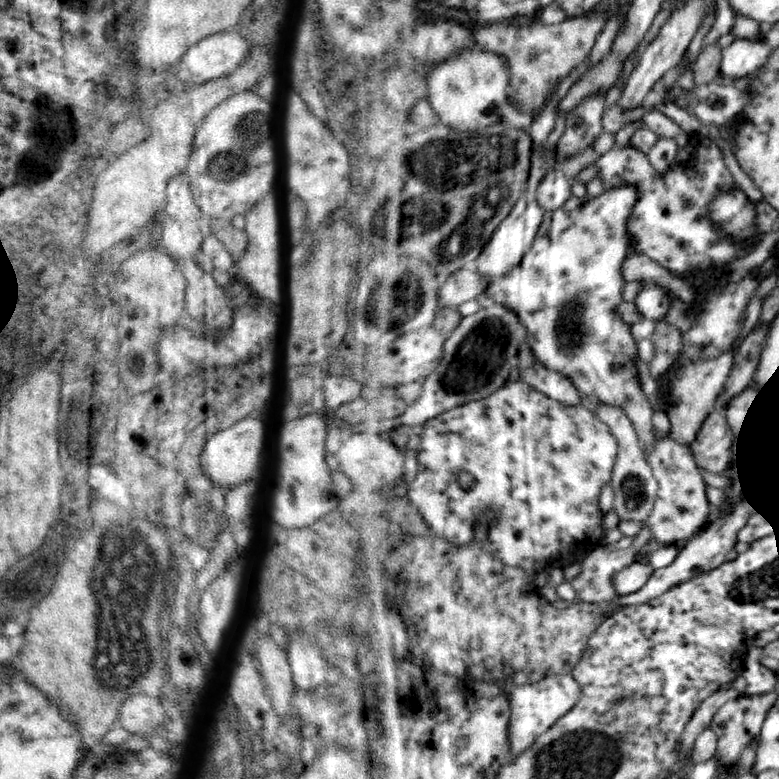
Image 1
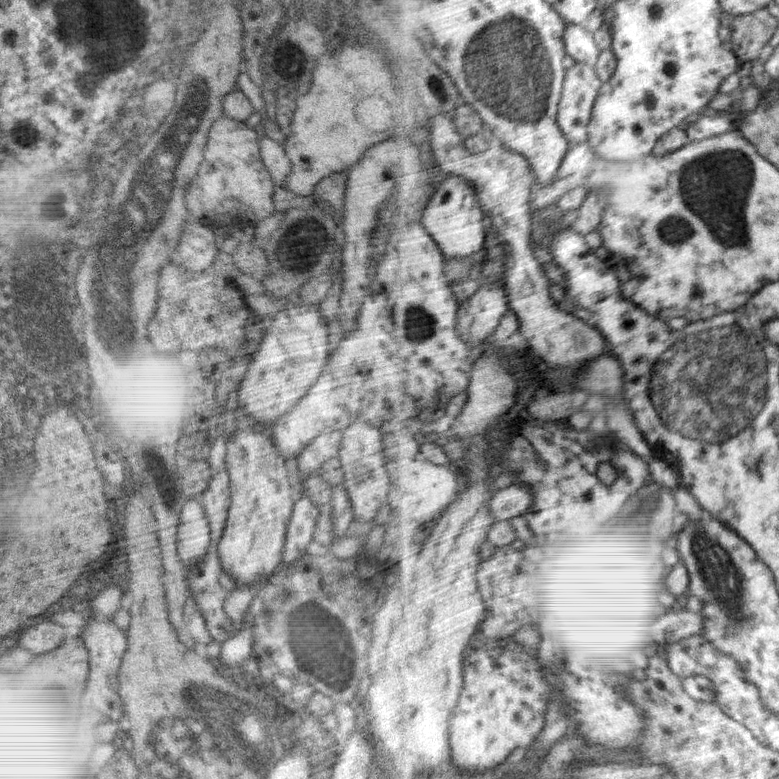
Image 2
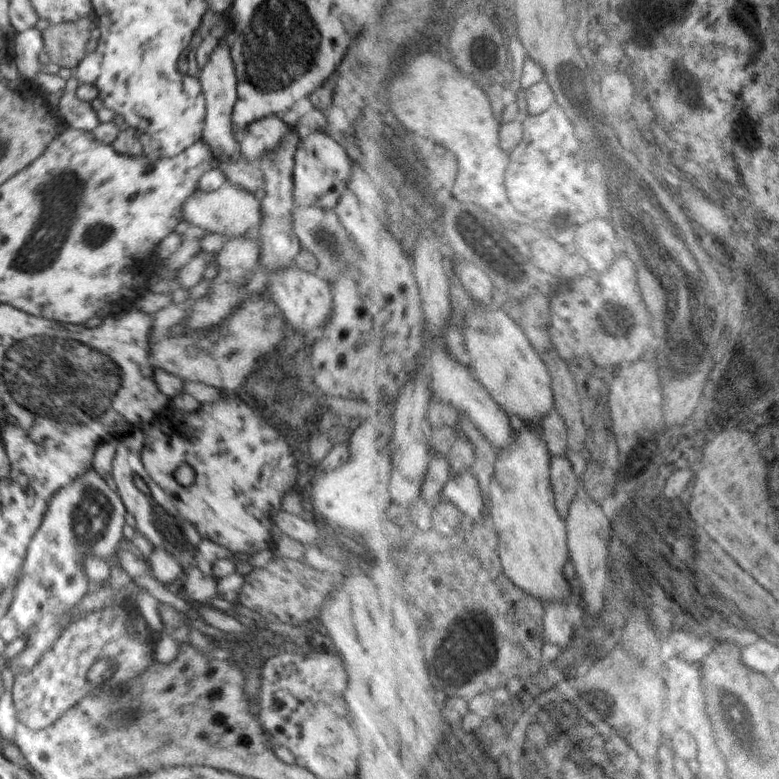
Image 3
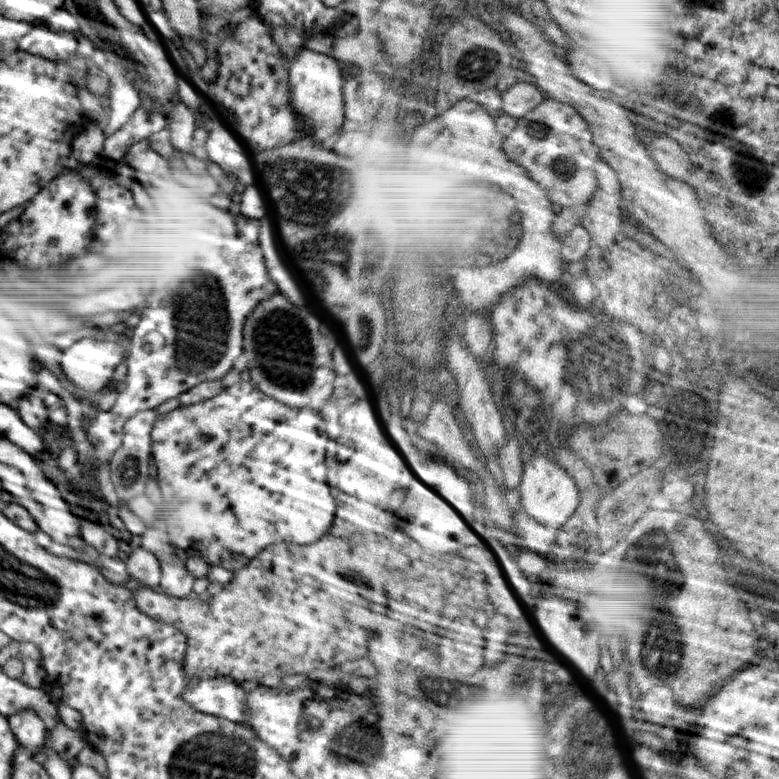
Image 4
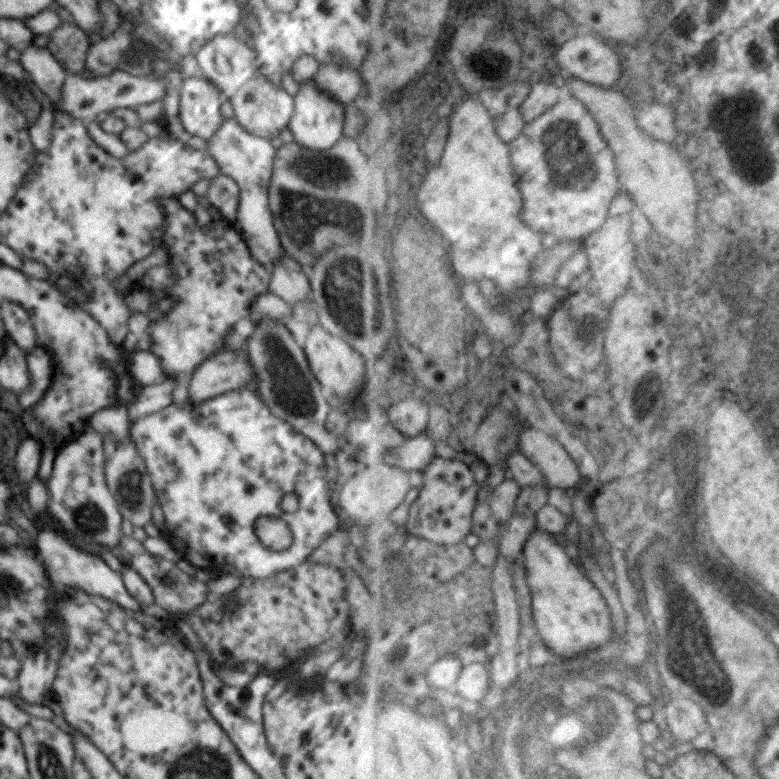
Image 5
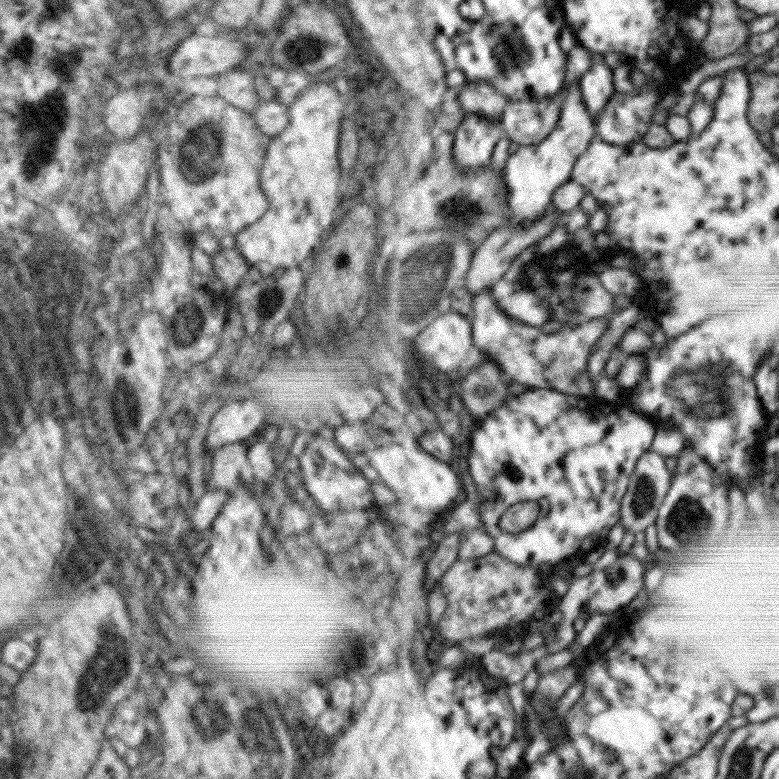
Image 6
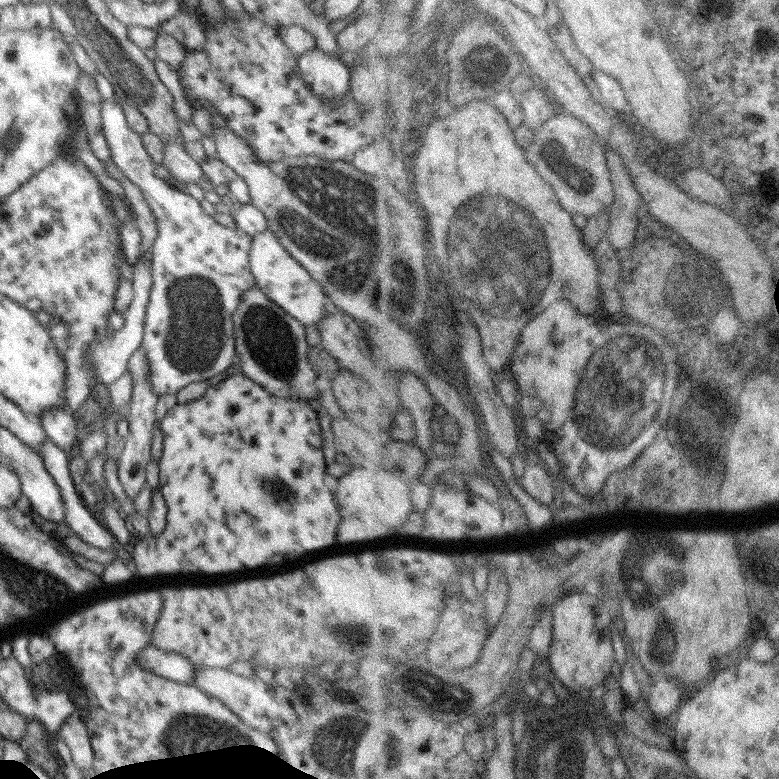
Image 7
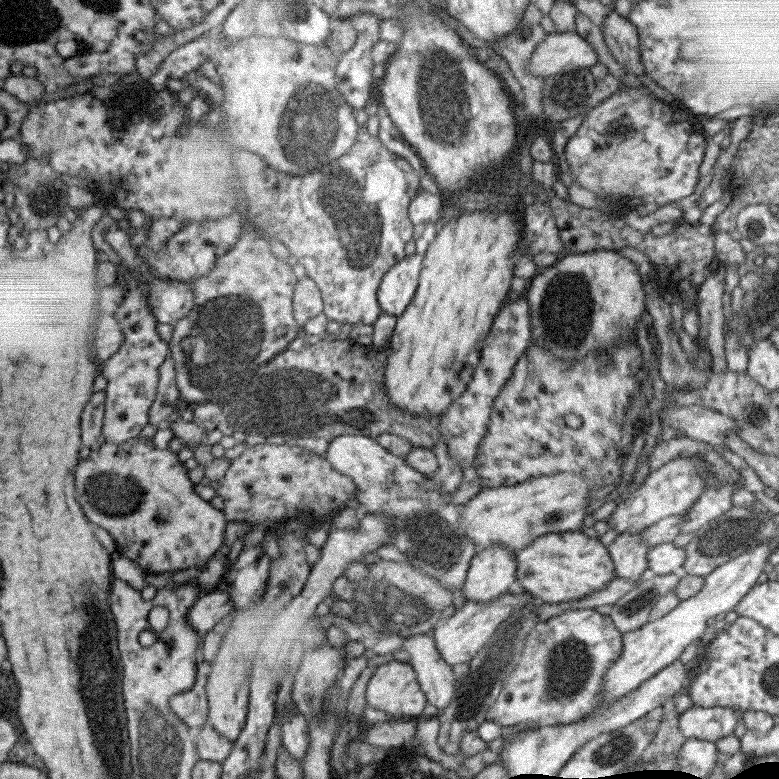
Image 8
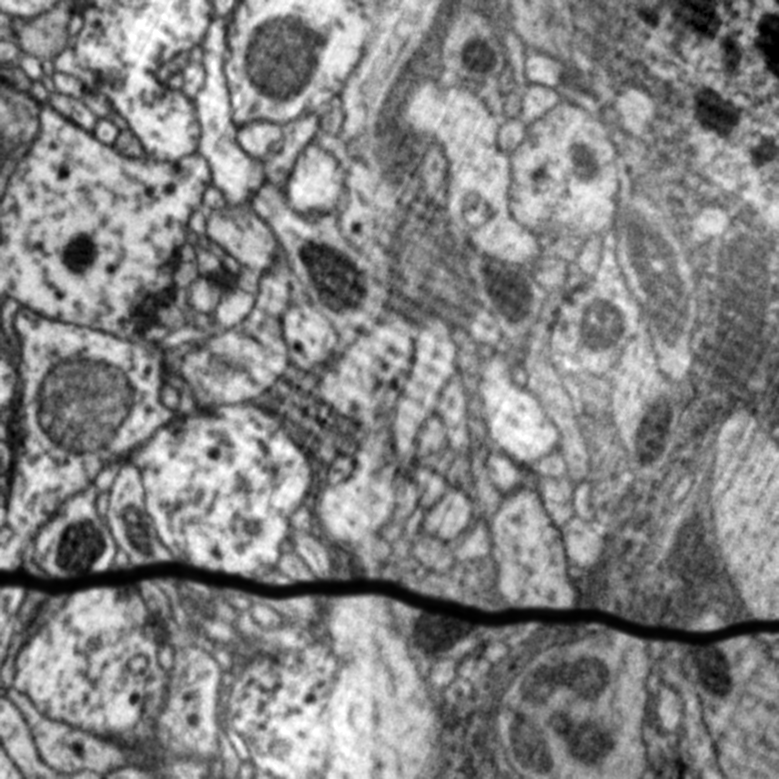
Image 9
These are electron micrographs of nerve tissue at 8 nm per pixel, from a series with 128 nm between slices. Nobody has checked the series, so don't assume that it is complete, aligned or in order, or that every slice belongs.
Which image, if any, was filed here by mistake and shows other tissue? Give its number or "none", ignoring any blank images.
8

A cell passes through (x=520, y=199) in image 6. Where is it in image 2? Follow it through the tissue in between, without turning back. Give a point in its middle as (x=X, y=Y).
(x=580, y=88)

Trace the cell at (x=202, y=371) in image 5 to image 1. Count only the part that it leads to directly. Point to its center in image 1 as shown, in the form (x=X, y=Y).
(x=548, y=383)

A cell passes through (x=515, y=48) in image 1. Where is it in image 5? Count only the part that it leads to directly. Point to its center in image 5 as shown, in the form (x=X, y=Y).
(x=262, y=109)

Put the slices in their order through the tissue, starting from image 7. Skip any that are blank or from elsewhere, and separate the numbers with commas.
7, 4, 1, 5, 6, 9, 3, 2

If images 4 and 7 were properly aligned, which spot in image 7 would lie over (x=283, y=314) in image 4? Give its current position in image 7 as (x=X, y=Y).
(x=271, y=317)

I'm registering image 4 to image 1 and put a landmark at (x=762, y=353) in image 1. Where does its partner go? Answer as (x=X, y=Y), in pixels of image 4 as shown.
(x=11, y=345)

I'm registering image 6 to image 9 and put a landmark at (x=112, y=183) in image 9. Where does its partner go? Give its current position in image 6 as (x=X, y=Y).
(x=680, y=175)

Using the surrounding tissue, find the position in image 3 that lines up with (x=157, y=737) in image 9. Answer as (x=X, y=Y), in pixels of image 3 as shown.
(x=176, y=741)

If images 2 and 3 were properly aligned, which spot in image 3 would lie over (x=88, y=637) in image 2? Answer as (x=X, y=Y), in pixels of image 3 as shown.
(x=706, y=653)

